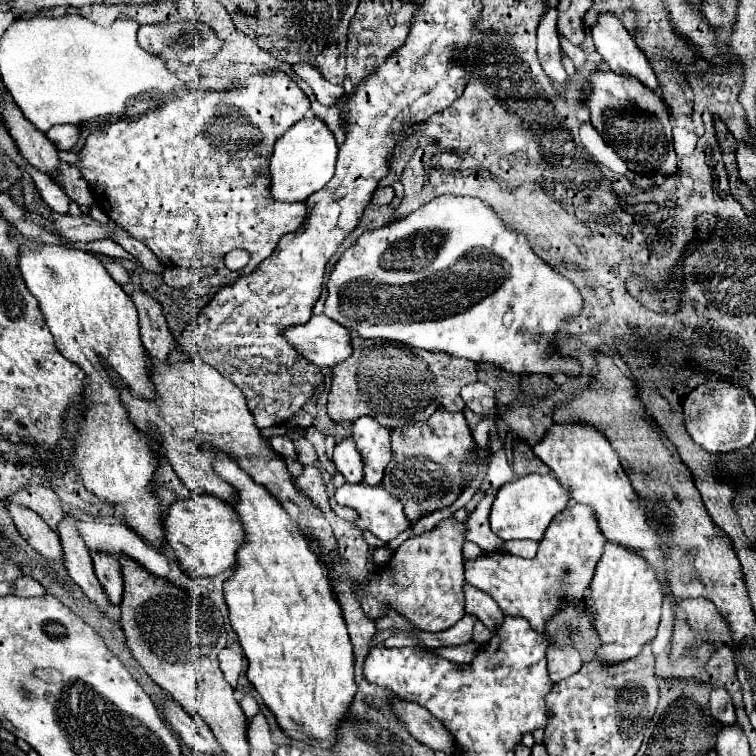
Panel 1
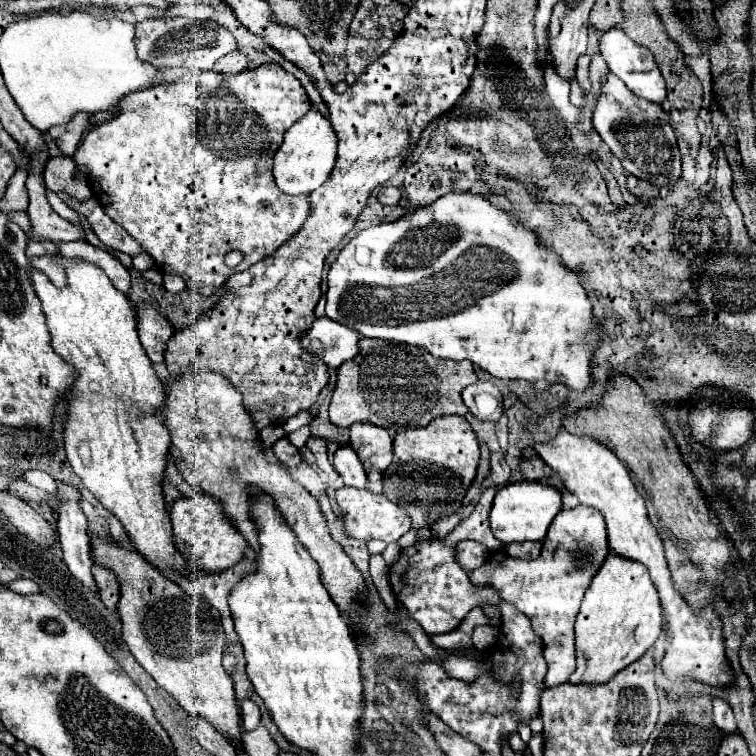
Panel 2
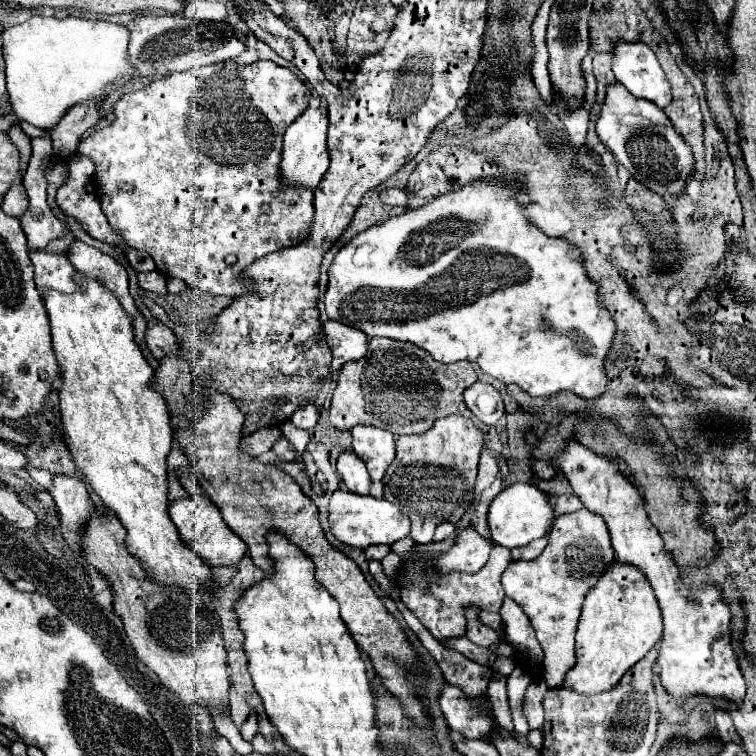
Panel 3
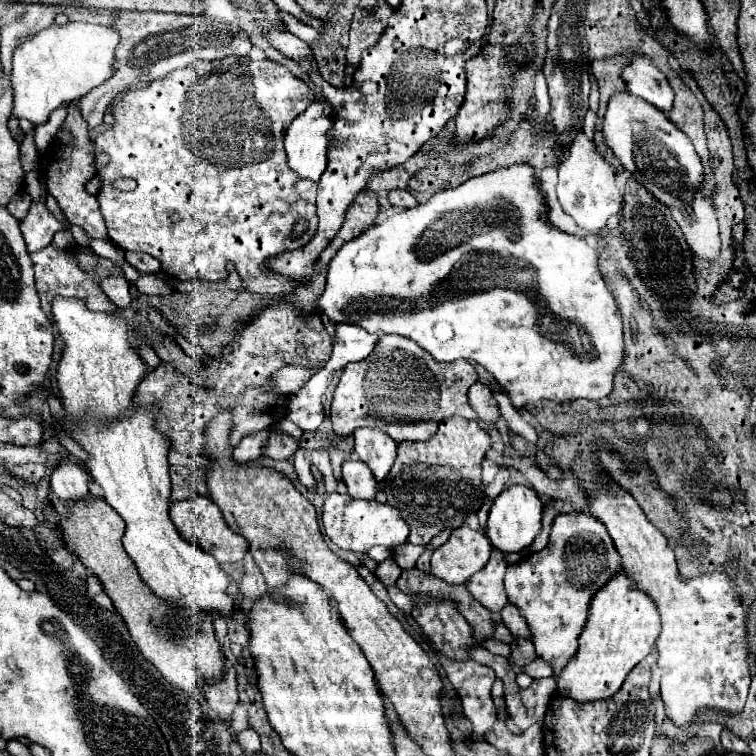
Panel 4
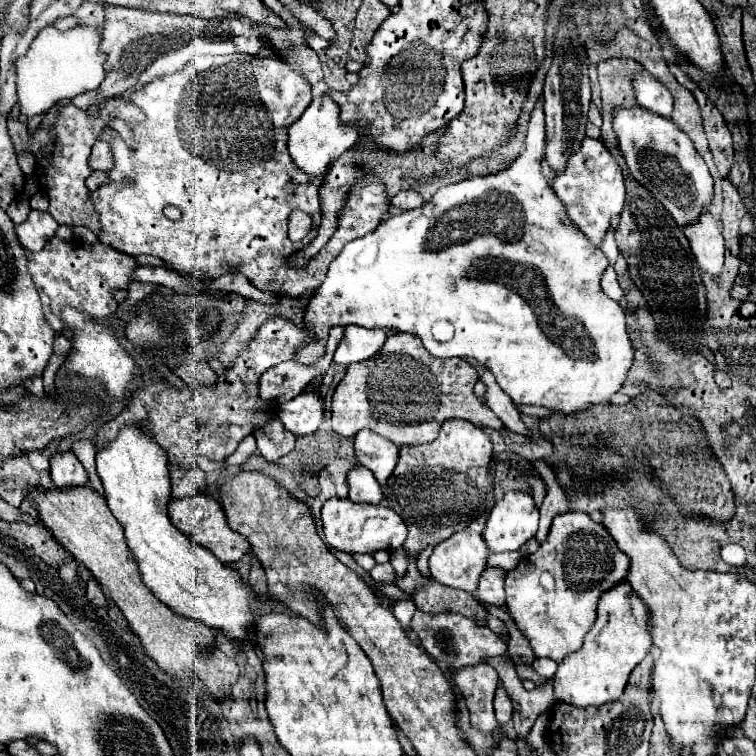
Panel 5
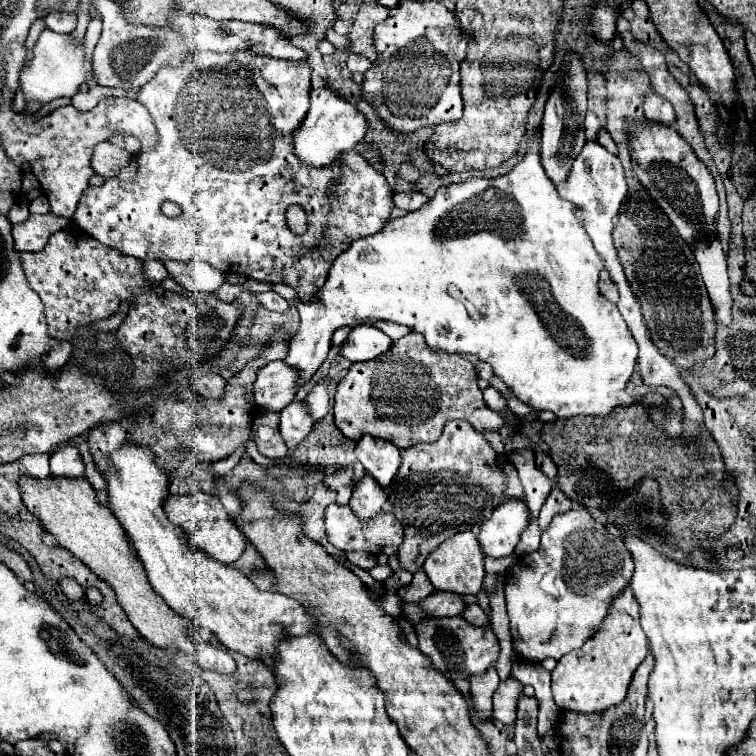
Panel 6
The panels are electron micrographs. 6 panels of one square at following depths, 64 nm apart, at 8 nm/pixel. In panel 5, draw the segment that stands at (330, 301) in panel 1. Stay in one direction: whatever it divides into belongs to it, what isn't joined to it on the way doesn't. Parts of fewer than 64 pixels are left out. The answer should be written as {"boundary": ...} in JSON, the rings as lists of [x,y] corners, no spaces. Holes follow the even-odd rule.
{"boundary":[[[540,94],[534,110],[530,114],[526,150],[506,170],[502,170],[498,174],[476,176],[476,178],[462,180],[458,184],[444,186],[434,194],[434,198],[426,206],[406,210],[398,216],[390,216],[388,220],[380,222],[374,232],[370,232],[358,240],[352,240],[344,246],[344,250],[332,260],[328,274],[326,274],[326,280],[314,292],[314,296],[306,308],[306,326],[308,326],[308,330],[316,332],[316,336],[318,336],[316,342],[326,342],[326,334],[332,326],[348,326],[348,324],[358,324],[364,328],[408,332],[408,334],[420,338],[424,348],[436,358],[472,358],[472,360],[484,364],[494,374],[498,386],[512,398],[512,402],[516,406],[534,404],[534,406],[546,406],[550,410],[574,412],[574,410],[586,408],[588,404],[608,404],[608,400],[620,390],[620,386],[626,378],[626,372],[632,364],[632,356],[634,356],[632,344],[630,344],[630,338],[626,332],[624,310],[620,308],[618,302],[608,298],[600,288],[600,276],[610,264],[606,260],[606,256],[576,226],[566,226],[562,222],[564,218],[568,218],[566,208],[560,204],[558,196],[546,184],[546,180],[540,172],[542,154],[544,154],[544,96]]]}

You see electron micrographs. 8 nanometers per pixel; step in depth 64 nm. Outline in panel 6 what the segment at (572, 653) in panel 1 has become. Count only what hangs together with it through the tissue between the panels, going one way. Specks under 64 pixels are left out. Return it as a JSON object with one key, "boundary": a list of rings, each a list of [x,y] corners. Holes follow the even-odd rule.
{"boundary":[[[586,508],[554,516],[541,535],[539,549],[506,576],[506,610],[516,654],[540,662],[548,656],[560,660],[566,652],[582,648],[600,628],[610,600],[628,586],[632,572],[634,562],[622,540],[598,524]]]}

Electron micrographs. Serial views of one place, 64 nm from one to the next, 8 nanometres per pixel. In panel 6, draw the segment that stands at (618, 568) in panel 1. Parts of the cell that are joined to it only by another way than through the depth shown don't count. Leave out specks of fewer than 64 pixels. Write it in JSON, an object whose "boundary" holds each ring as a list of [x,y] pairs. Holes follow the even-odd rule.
{"boundary":[[[624,588],[620,596],[612,598],[612,604],[608,608],[608,616],[604,616],[604,624],[600,626],[600,632],[592,636],[592,640],[586,640],[586,644],[576,650],[568,652],[562,660],[558,660],[558,666],[552,672],[552,694],[554,702],[560,710],[578,710],[578,712],[600,712],[614,704],[620,704],[626,696],[630,678],[634,670],[640,666],[640,662],[648,654],[648,638],[644,636],[644,630],[640,628],[640,606],[636,604],[636,598],[630,588]]]}

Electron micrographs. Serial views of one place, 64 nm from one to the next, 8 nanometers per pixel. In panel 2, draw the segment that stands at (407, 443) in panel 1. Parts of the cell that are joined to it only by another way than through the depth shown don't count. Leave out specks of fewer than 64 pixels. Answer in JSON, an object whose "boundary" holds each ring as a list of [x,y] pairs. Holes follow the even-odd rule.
{"boundary":[[[440,416],[424,428],[406,428],[394,436],[394,460],[384,472],[384,494],[408,512],[412,526],[420,530],[418,540],[430,538],[430,532],[424,530],[428,522],[436,522],[440,514],[454,514],[458,510],[476,476],[478,460],[480,446],[464,416]]]}

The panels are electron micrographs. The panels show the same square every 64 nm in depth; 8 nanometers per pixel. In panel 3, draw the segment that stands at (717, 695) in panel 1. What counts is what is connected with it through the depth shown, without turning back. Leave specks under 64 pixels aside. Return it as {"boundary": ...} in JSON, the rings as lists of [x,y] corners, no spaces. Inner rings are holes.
{"boundary":[[[716,708],[716,728],[718,728],[718,734],[720,734],[722,742],[736,742],[736,744],[740,744],[740,736],[736,734],[732,718],[722,708]]]}

